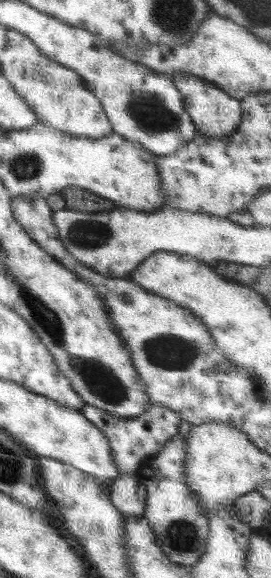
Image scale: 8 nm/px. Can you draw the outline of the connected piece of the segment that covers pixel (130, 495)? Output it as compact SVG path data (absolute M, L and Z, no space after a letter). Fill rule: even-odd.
M119 476L109 484L109 495L115 507L125 515L143 517L146 507L146 489L141 480L132 476Z

